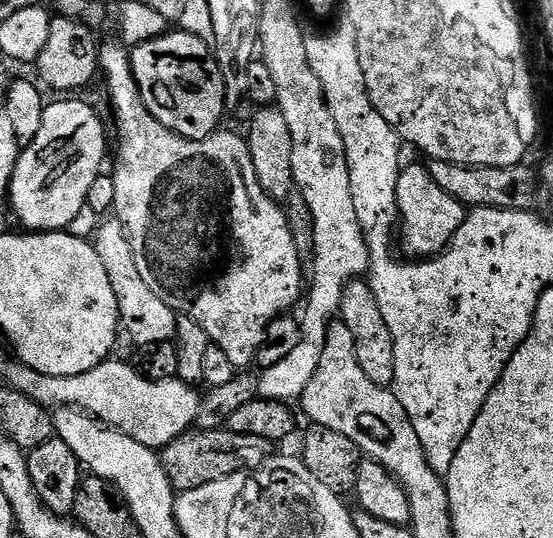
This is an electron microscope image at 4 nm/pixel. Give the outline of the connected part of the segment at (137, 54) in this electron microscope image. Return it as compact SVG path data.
M172 29L167 35L131 48L130 54L142 101L166 129L187 139L201 139L217 131L226 110L222 74L211 46L189 30Z

